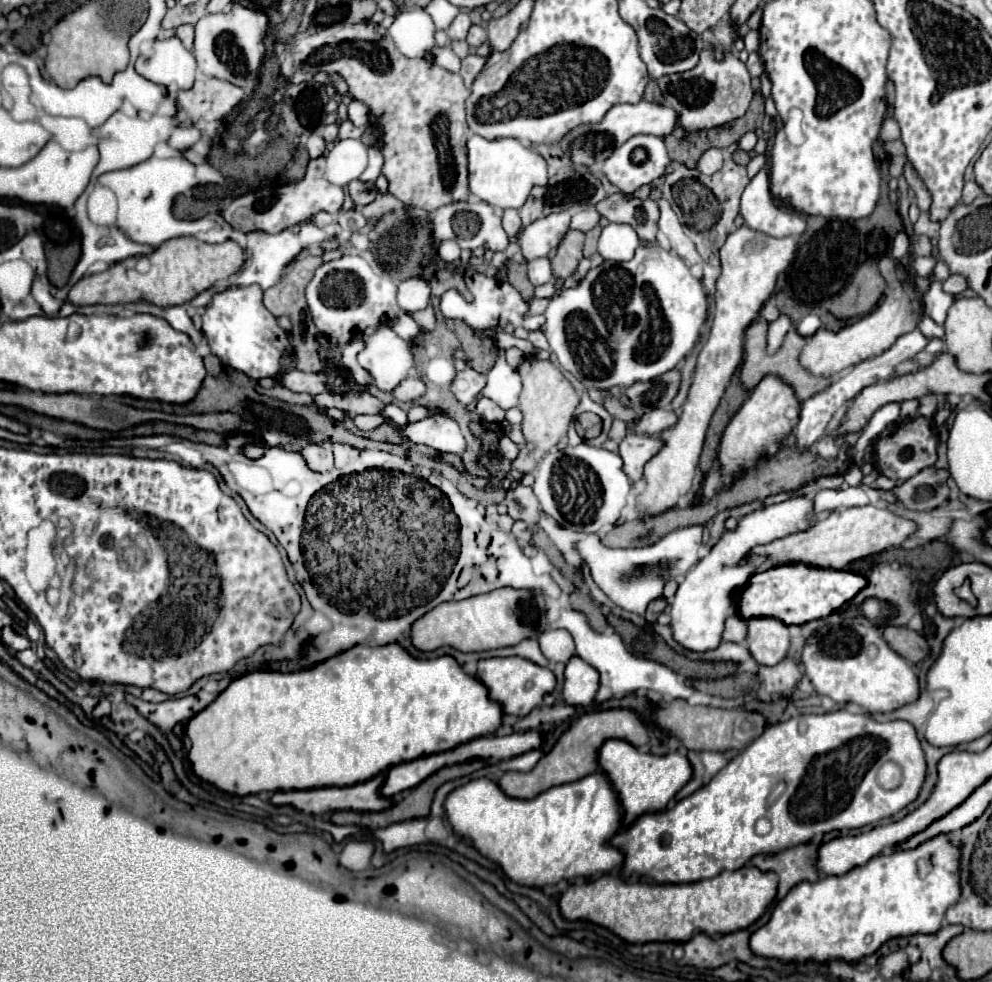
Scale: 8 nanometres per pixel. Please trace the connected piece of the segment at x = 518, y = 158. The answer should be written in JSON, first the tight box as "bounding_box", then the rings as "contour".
{"bounding_box":[469,135,547,209],"contour":[[[479,135],[469,137],[469,189],[481,201],[487,201],[499,209],[519,209],[535,185],[547,185],[547,163],[545,159],[525,147],[517,139],[487,141]]]}

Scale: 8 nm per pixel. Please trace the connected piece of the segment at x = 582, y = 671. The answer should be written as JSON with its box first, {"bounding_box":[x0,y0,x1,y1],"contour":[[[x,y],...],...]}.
{"bounding_box":[562,659,599,706],"contour":[[[571,659],[564,671],[562,698],[572,706],[587,706],[593,703],[599,689],[599,673],[581,659]]]}

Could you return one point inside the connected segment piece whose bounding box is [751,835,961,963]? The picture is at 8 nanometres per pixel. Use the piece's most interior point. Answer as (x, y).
(848, 916)

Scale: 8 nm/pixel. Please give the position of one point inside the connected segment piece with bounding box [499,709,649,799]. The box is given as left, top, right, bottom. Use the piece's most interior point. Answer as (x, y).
(574, 756)

